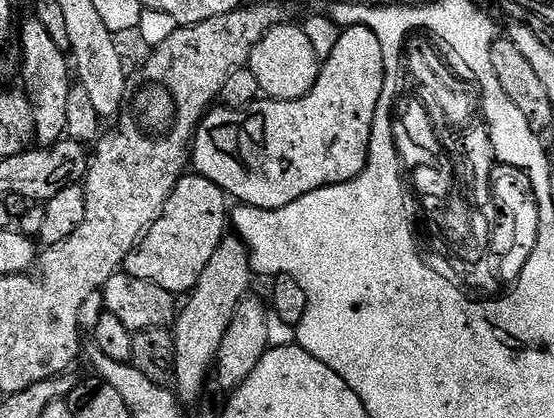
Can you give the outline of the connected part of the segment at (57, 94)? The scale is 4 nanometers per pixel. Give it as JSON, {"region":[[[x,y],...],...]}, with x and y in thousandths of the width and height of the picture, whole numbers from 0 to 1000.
{"region":[[[52,45],[38,60],[38,194],[63,285],[63,337],[69,349],[90,352],[119,325],[121,227],[128,211],[128,146],[119,120],[108,117],[85,84],[78,55]]]}

